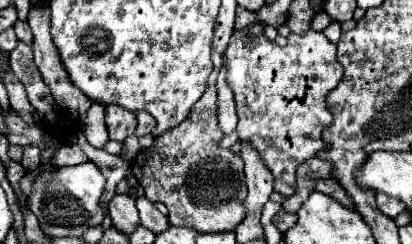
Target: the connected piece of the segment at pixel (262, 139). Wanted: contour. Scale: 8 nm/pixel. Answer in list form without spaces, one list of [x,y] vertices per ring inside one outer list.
[[[255,24],[233,34],[225,52],[225,68],[237,104],[239,140],[249,142],[259,152],[275,178],[275,192],[291,196],[297,166],[325,148],[321,132],[333,120],[325,96],[343,76],[343,68],[335,60],[335,44],[323,32],[309,30],[303,36],[289,36],[285,46],[277,46],[265,40],[261,24]]]

